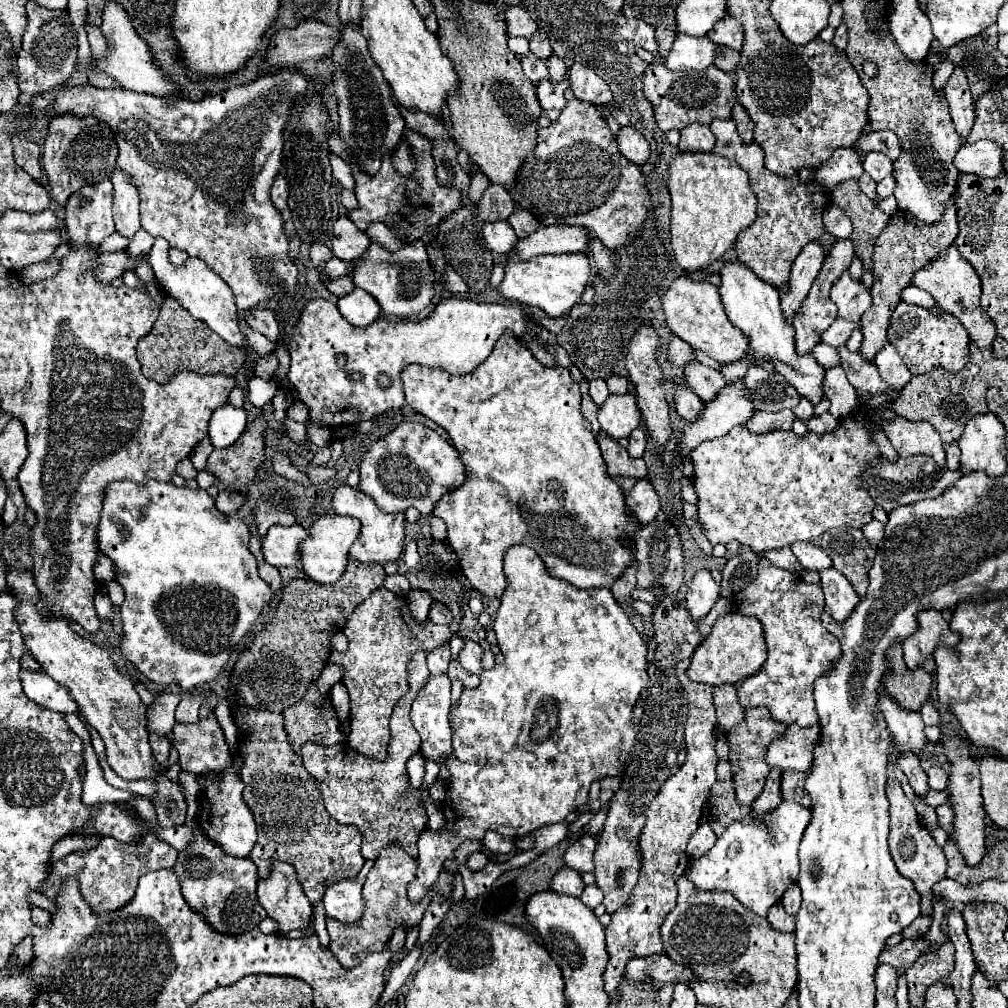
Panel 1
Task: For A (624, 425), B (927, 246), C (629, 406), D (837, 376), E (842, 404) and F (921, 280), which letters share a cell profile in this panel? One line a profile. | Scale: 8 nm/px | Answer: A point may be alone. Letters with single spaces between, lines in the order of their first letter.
A C
B
D E
F

